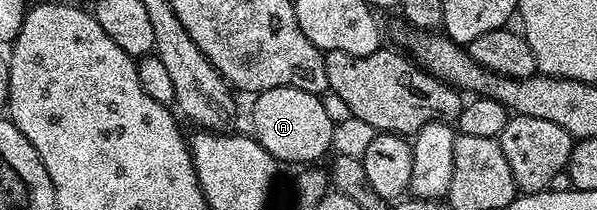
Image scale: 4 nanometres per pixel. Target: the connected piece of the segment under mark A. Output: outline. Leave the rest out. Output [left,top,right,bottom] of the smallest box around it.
[254,87,335,165]

